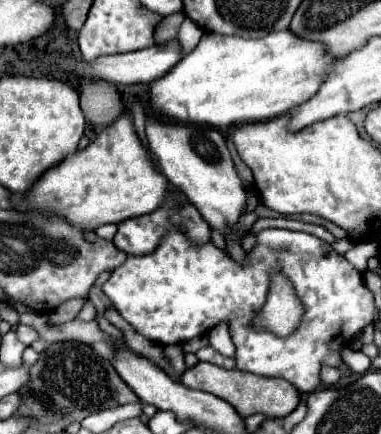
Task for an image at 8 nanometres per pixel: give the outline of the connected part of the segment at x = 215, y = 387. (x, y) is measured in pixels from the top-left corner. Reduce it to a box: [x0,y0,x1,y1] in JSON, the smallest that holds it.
[183,362,301,418]

